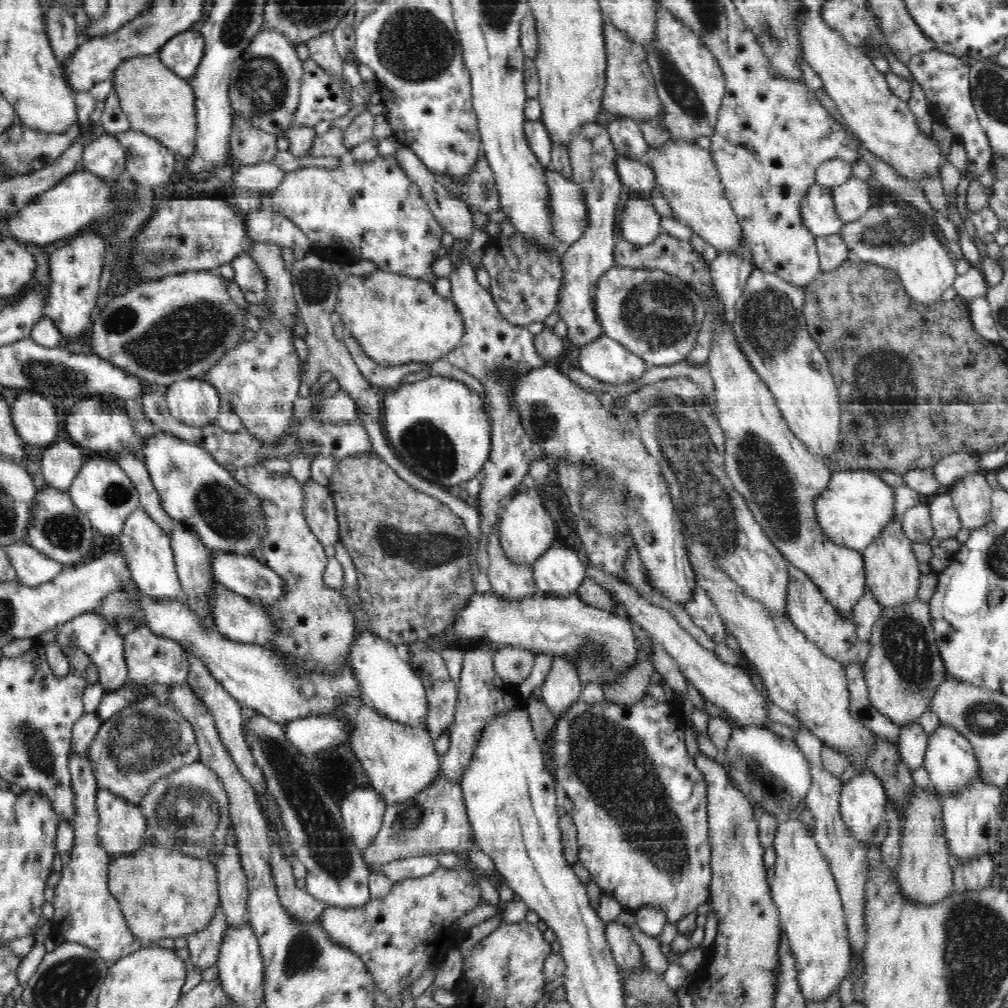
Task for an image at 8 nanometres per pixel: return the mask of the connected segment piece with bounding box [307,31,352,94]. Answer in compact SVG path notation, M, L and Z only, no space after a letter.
M331 31L323 32L320 36L307 42L309 58L317 62L327 73L330 73L347 94L352 92L352 86L342 76L343 58L336 50Z

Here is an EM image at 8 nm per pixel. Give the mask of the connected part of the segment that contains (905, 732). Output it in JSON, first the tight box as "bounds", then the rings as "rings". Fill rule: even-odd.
{"bounds":[897,723,929,769],"rings":[[[919,723],[900,729],[897,747],[902,762],[908,768],[914,769],[923,766],[928,737],[929,735]]]}

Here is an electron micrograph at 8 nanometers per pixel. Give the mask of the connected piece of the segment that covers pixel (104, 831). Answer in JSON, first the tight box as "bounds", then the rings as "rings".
{"bounds":[95,789,150,858],"rings":[[[99,789],[95,796],[98,813],[98,836],[102,848],[110,858],[130,856],[129,852],[141,847],[150,819],[142,809],[114,794],[110,789]]]}

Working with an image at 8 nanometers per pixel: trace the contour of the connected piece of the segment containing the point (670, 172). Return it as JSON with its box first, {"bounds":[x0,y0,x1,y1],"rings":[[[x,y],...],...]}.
{"bounds":[648,140,744,253],"rings":[[[678,140],[672,146],[654,148],[648,152],[650,169],[656,176],[655,182],[669,202],[674,216],[686,223],[693,233],[712,245],[718,252],[737,253],[744,244],[738,217],[726,197],[721,177],[714,165],[711,152],[690,141]]]}

